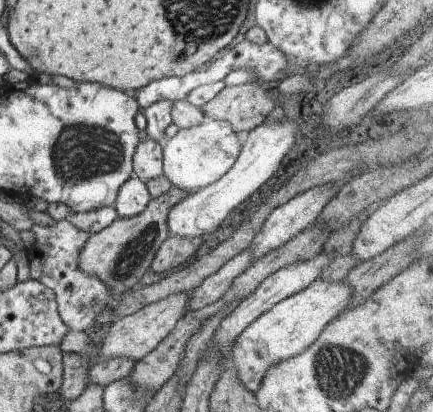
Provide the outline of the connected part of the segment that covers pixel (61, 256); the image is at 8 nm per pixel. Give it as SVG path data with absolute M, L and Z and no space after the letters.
M68 218L60 219L50 226L33 225L31 230L36 235L36 242L27 250L30 279L37 280L54 291L60 318L70 330L96 331L96 318L106 308L111 290L105 282L79 267L81 250L92 234L74 226Z

